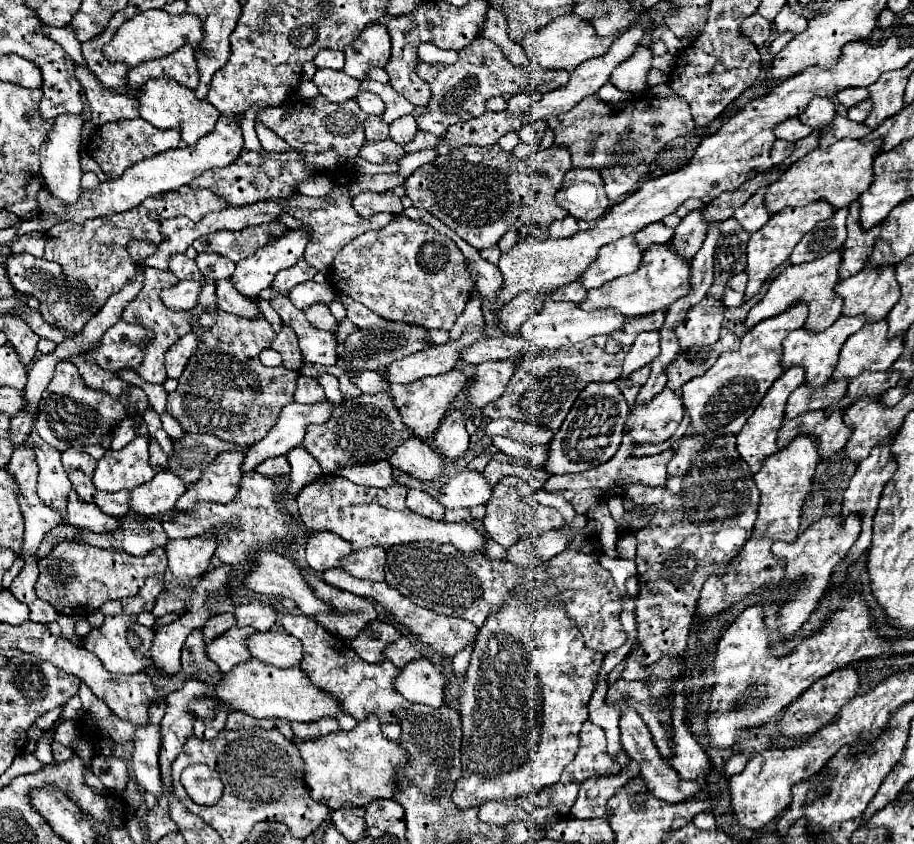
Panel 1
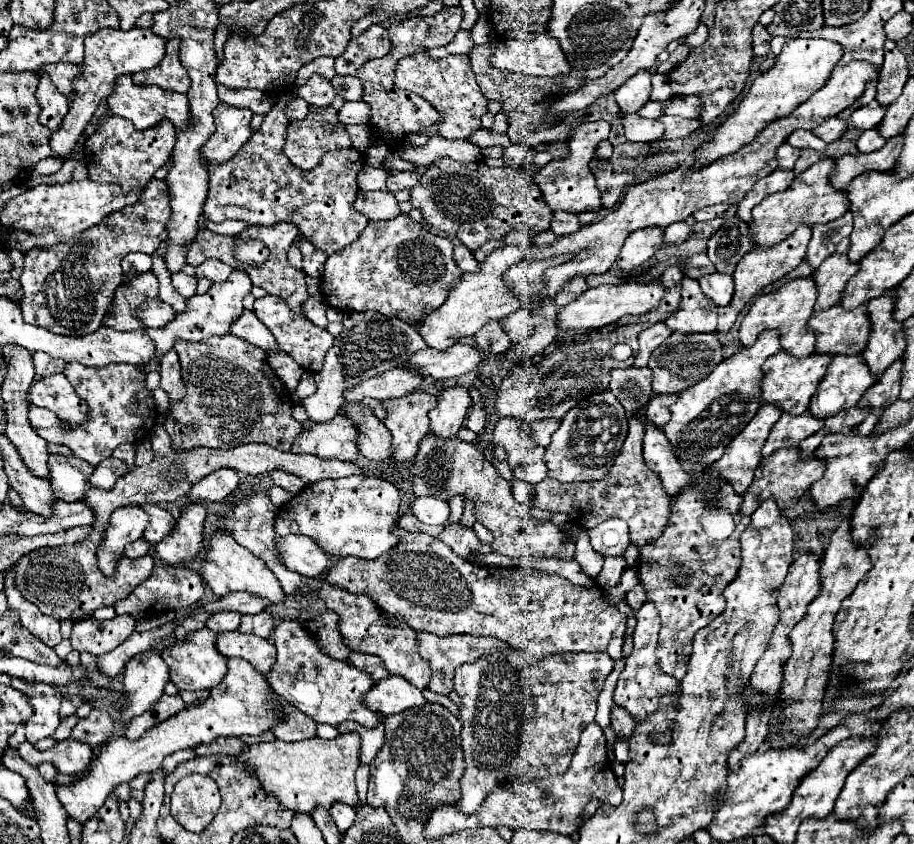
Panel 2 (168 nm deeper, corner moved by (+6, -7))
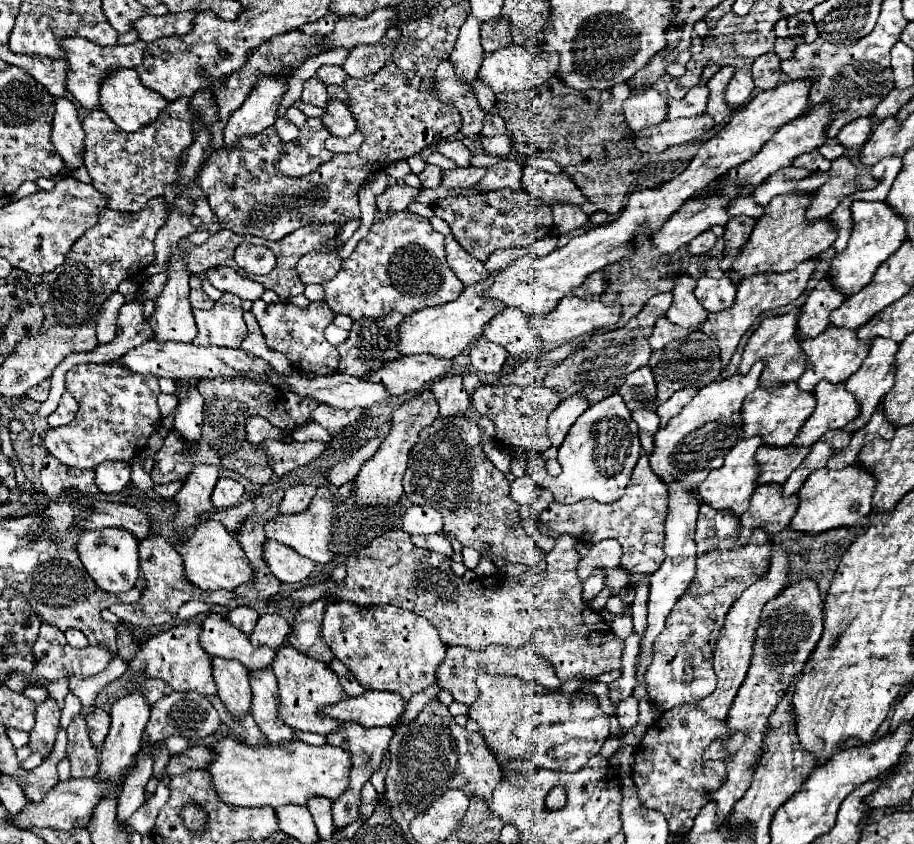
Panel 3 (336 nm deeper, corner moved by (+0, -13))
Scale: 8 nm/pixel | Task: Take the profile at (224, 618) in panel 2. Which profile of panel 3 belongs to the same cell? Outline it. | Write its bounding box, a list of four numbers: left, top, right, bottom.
[228,606,260,634]

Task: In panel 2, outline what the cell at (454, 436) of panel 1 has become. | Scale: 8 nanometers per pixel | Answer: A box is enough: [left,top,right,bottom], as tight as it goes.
[430,386,472,438]

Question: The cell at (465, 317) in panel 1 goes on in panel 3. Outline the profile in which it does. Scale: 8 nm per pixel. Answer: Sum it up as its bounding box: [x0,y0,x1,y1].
[336,312,404,378]

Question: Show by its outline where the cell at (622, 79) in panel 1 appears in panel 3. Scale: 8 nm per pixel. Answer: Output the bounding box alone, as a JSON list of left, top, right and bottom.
[622,86,666,132]

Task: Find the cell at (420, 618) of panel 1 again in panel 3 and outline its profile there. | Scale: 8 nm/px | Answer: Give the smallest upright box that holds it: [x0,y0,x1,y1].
[436,646,560,706]

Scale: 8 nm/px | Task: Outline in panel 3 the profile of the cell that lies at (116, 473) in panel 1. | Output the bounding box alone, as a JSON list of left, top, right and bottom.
[96,462,130,494]

